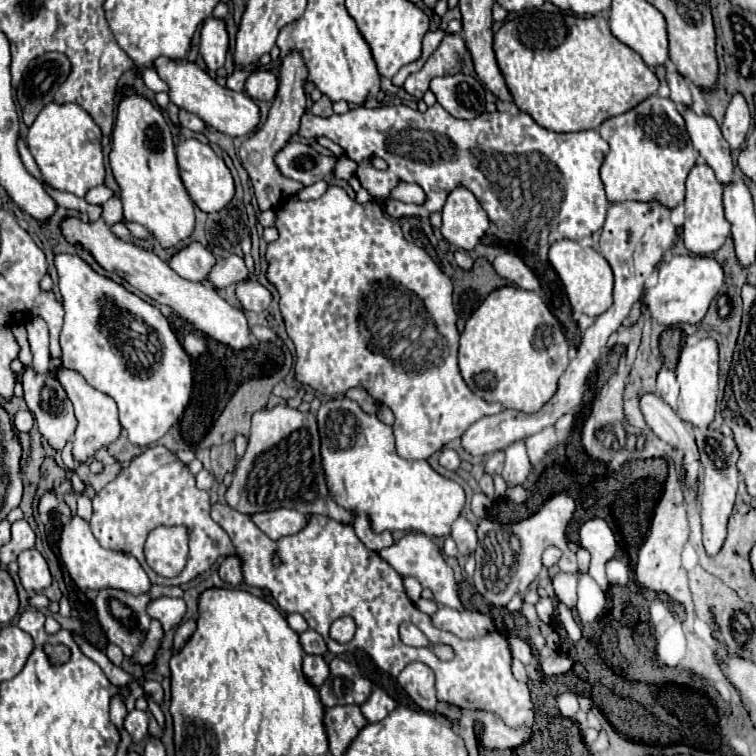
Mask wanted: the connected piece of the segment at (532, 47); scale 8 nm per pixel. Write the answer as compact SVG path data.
M530 10L510 22L504 22L504 26L493 36L493 49L514 104L522 112L530 114L536 124L552 132L596 130L604 120L632 110L658 90L654 70L644 64L638 52L622 44L610 32L608 22L600 14L582 18L562 12Z

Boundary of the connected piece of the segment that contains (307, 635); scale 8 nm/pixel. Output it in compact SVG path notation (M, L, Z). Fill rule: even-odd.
M306 630L300 634L300 644L304 648L306 654L326 654L328 652L328 646L326 642L322 640L322 636L314 630Z

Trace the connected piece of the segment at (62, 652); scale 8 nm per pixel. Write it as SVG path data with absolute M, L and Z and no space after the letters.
M46 646L46 654L52 662L66 662L70 658L70 650L66 646Z

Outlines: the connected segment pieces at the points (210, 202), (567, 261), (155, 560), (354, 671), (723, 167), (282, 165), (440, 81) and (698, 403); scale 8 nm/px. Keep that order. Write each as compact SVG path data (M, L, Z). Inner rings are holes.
M184 140L178 144L176 148L176 156L178 156L178 168L180 168L180 176L182 182L190 194L190 198L194 200L194 204L202 210L202 212L218 212L222 210L232 198L234 198L234 180L232 174L228 170L228 166L224 164L224 160L204 142L200 140Z
M558 240L550 246L550 254L548 254L550 264L554 266L554 270L558 272L568 300L572 304L574 316L578 318L578 314L586 314L586 316L600 316L602 312L606 312L612 306L612 272L610 272L610 264L606 264L606 258L596 252L592 246L580 246L574 240Z
M156 526L144 546L148 566L166 578L182 572L188 556L188 528L186 526Z
M334 658L330 662L330 676L320 688L320 698L326 708L364 704L372 694L372 682L364 678L356 664Z
M684 108L682 116L686 120L686 128L694 148L706 160L706 164L714 170L716 180L720 184L730 184L734 180L734 162L730 154L730 146L726 144L718 124L712 116L698 116L692 108Z
M288 142L274 158L282 176L292 178L304 186L318 180L332 180L336 160L318 154L308 142Z
M438 76L432 78L430 90L434 92L438 104L454 118L470 120L484 112L484 88L472 76Z
M702 338L696 344L686 344L682 348L676 378L680 384L680 398L678 398L678 416L684 422L694 424L696 428L708 428L714 420L716 410L716 396L718 396L718 344L714 338Z

